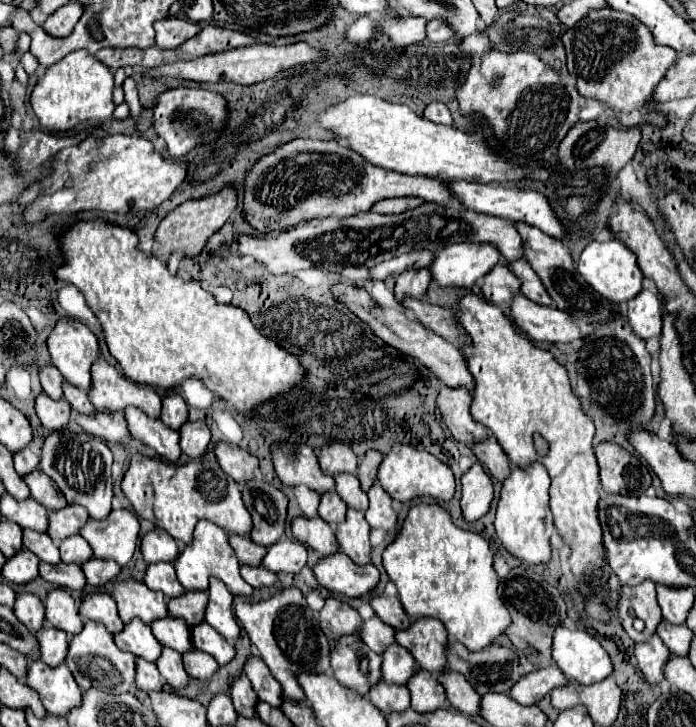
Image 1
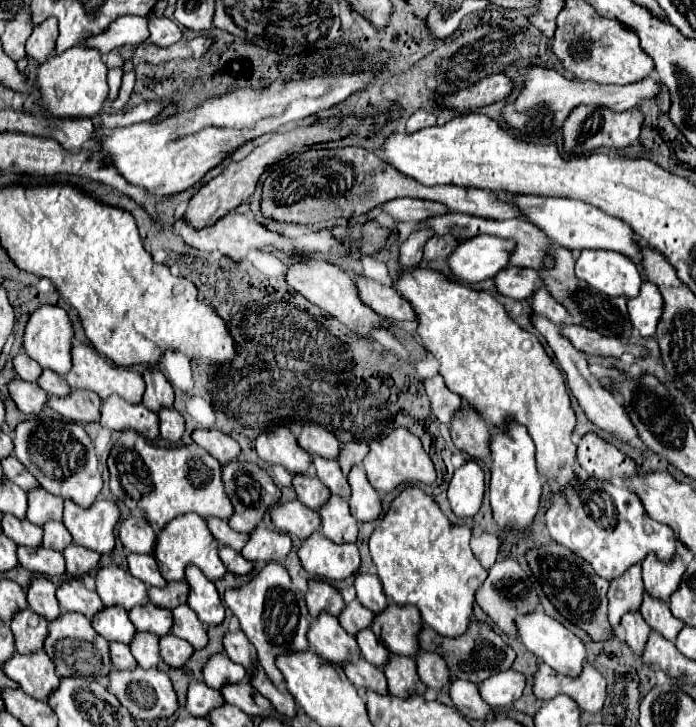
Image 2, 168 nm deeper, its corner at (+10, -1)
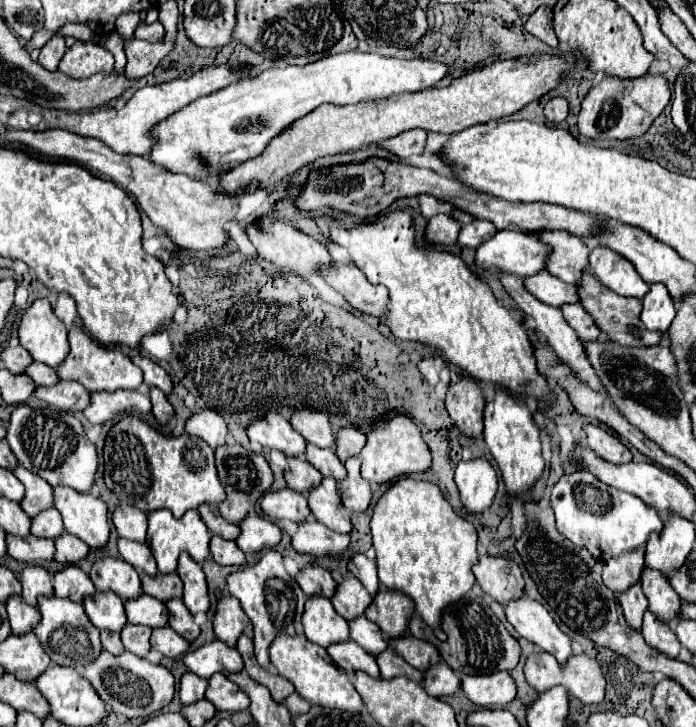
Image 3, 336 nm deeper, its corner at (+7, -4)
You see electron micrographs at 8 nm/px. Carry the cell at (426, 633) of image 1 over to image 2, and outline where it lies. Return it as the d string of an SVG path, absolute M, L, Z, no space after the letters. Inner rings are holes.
M389 604L381 614L377 614L381 624L381 640L393 654L415 656L419 652L417 634L421 628L421 616L417 606L397 606Z

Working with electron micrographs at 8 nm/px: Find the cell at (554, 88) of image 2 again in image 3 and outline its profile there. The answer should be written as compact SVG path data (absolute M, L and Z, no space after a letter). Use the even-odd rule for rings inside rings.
M558 95L554 99L550 99L546 105L544 105L544 117L548 119L548 123L552 125L560 125L568 115L568 101L566 97Z

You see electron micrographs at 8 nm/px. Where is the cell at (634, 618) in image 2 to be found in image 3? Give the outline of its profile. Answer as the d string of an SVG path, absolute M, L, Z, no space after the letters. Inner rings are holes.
M640 583L630 587L626 593L622 593L618 597L618 601L620 601L620 607L624 611L624 617L626 617L628 625L636 631L642 631L642 617L648 609L648 601L646 601L646 597L640 589Z

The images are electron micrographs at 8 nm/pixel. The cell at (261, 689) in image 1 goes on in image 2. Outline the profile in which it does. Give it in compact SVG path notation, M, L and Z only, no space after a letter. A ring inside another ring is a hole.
M235 630L235 632L225 632L223 636L223 646L225 646L225 654L241 664L249 674L253 670L253 662L257 660L257 654L255 654L255 648L251 646L251 642L247 640L247 636L243 634L243 630Z

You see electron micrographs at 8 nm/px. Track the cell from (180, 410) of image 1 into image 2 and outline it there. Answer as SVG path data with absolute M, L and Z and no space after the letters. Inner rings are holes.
M145 366L143 380L145 380L143 404L149 406L149 410L159 412L161 406L173 406L173 398L175 398L173 386L157 366Z

